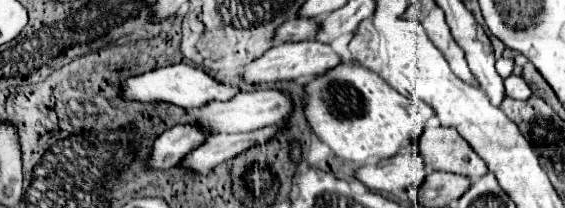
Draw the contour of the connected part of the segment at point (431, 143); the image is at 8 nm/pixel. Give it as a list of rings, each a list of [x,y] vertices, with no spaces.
[[[428,124],[418,140],[420,156],[426,168],[462,174],[470,180],[478,180],[488,174],[488,168],[470,144],[460,138],[454,128],[440,128],[440,124]]]

